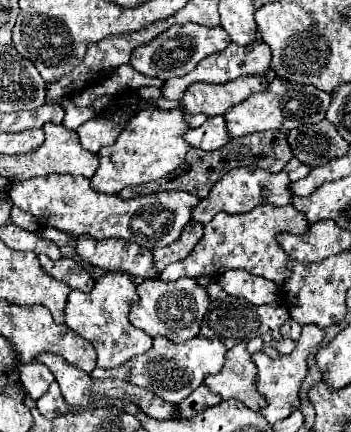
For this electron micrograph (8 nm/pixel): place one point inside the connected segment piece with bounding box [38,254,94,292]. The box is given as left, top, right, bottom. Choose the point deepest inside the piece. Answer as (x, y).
(67, 271)

